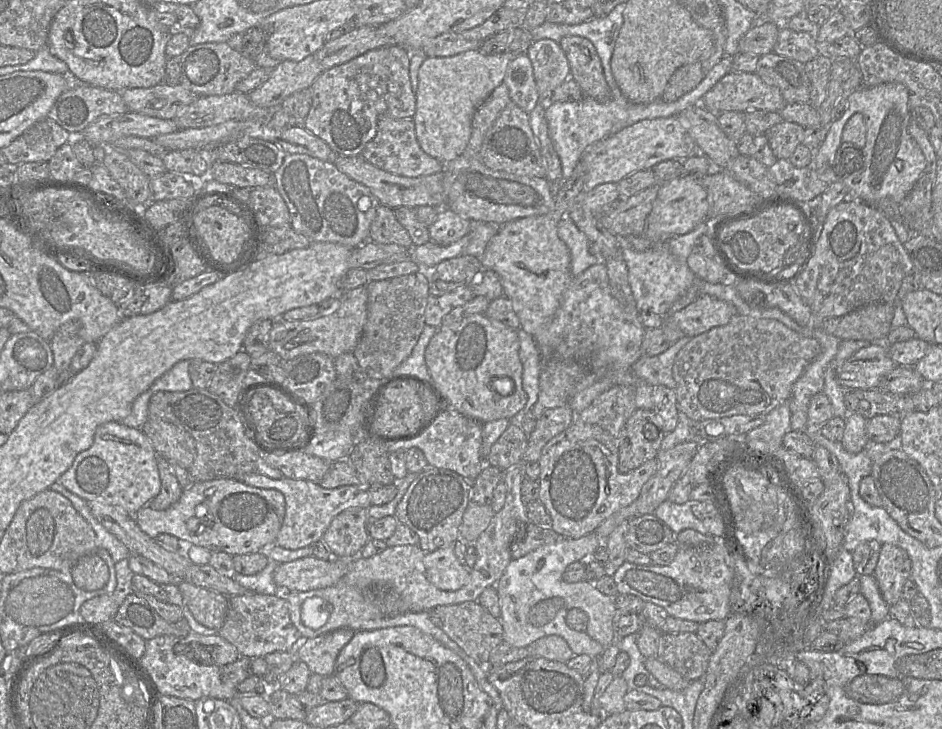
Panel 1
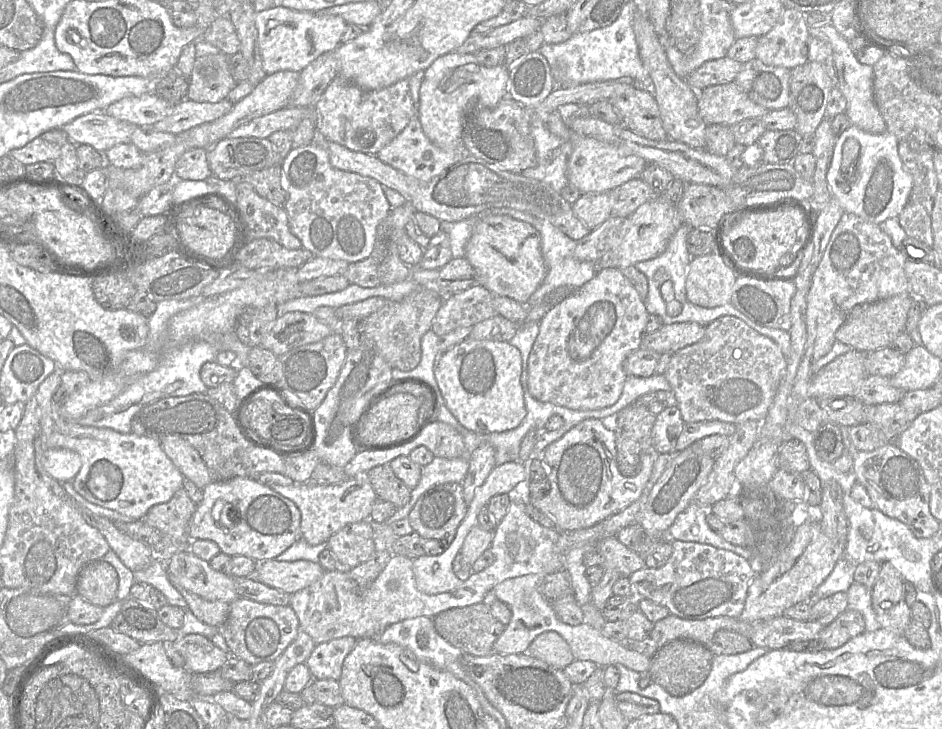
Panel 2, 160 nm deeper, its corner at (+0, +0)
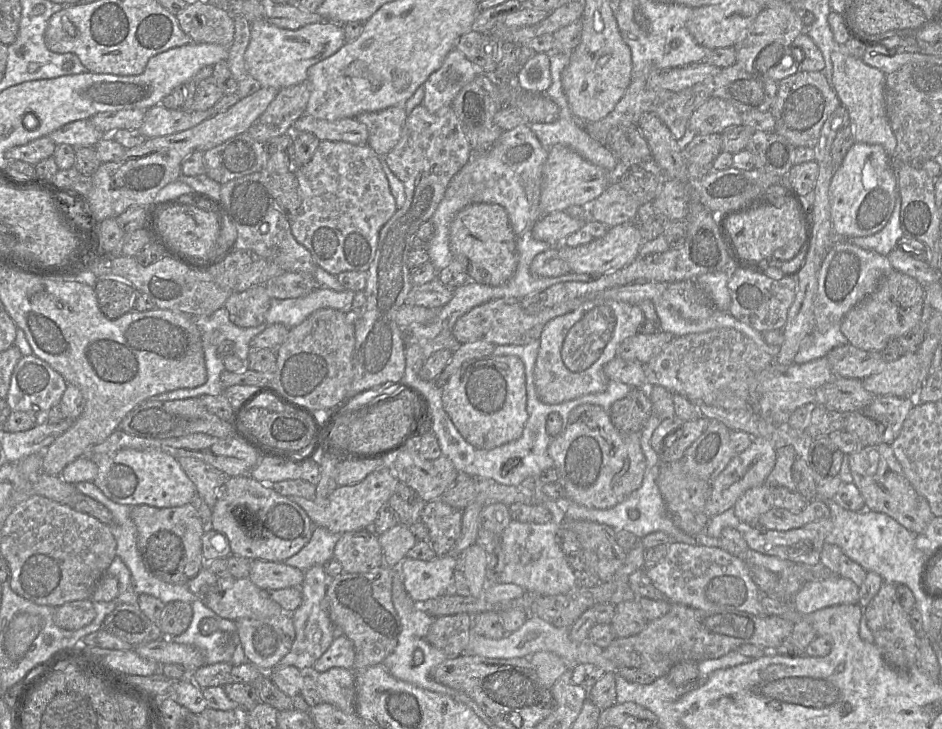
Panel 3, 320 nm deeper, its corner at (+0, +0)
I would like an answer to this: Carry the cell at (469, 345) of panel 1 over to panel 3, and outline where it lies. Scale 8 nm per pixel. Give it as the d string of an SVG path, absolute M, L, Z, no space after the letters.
M512 355L469 360L442 385L442 402L457 430L472 446L491 450L517 440L529 417L524 363Z

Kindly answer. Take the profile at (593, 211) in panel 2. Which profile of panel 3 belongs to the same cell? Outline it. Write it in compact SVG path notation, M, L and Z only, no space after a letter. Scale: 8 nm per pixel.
M566 211L543 215L534 225L532 236L552 246L562 245L571 234L583 227L585 222L572 218Z

